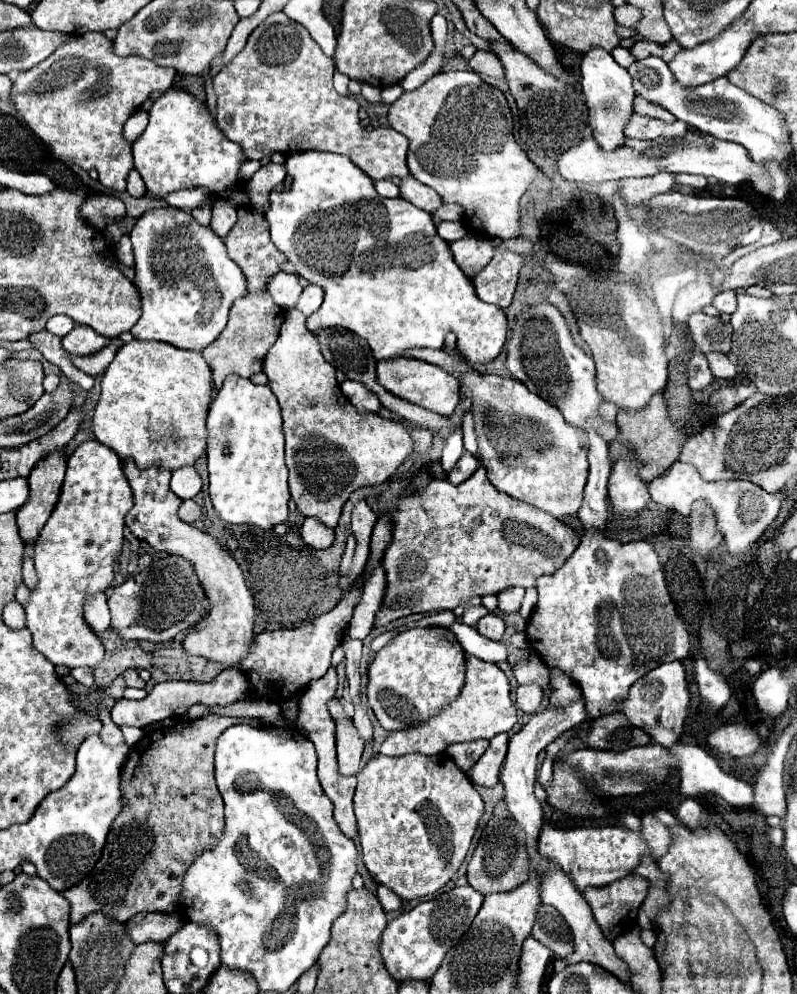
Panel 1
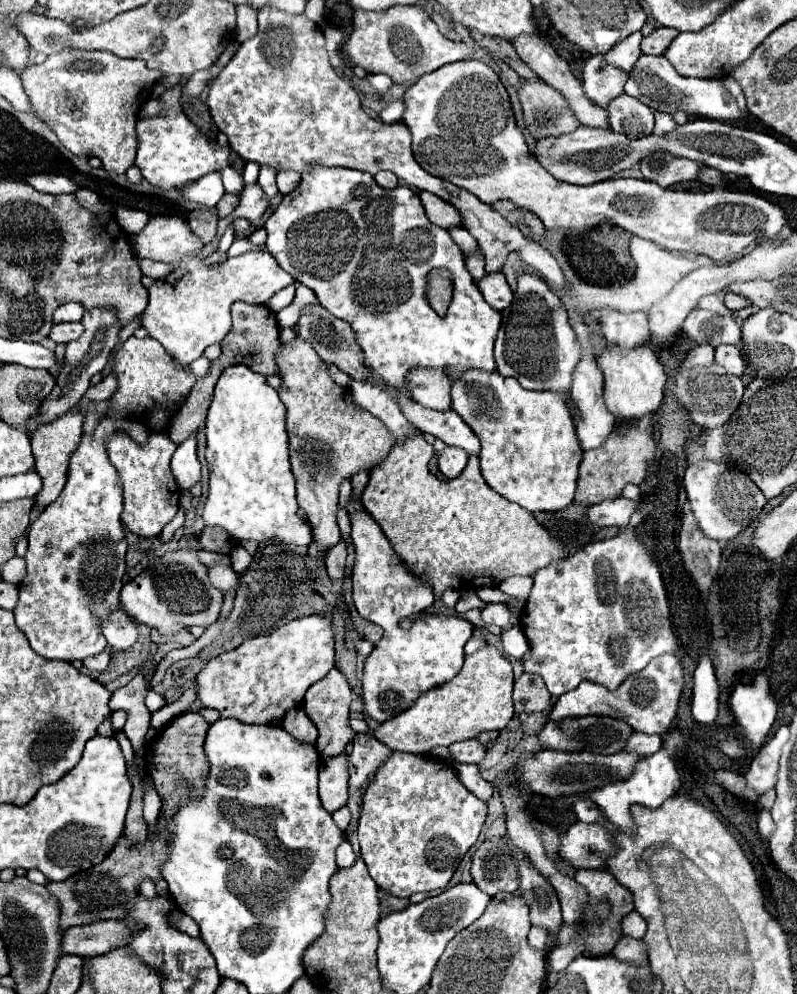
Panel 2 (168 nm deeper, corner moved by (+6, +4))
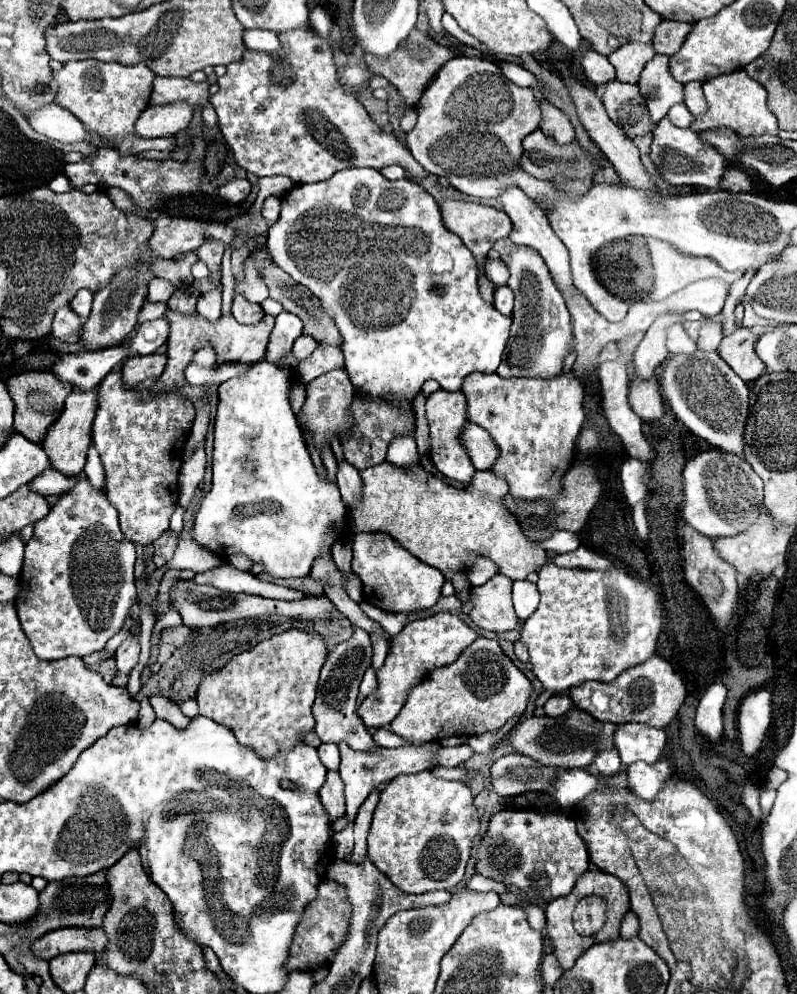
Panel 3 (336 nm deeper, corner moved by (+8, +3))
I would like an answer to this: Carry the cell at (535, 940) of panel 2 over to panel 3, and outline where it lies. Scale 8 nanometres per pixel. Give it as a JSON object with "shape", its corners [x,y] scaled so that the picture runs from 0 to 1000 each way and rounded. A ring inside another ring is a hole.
{"shape":[[[662,910],[657,912],[660,921],[662,921],[662,929],[668,935],[673,937],[680,937],[685,933],[685,921],[683,921],[683,914],[675,912],[675,910]]]}

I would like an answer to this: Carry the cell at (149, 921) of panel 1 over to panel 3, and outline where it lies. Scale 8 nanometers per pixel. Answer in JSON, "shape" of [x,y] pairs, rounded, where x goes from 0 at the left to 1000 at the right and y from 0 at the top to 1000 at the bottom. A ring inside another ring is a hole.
{"shape":[[[83,933],[83,935],[70,935],[50,945],[45,945],[38,951],[40,961],[63,967],[70,961],[85,959],[85,957],[130,957],[133,953],[133,941],[128,933],[123,935],[100,935],[100,933]]]}

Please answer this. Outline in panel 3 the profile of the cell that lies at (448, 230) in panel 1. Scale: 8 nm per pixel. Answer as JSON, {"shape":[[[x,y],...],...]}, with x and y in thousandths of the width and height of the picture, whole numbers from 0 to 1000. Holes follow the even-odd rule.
{"shape":[[[610,263],[610,279],[622,287],[635,287],[637,285],[637,269],[632,267],[632,263]]]}

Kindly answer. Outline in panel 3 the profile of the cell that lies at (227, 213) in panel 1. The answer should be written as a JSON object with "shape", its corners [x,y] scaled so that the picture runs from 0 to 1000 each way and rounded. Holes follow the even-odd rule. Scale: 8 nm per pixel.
{"shape":[[[291,180],[289,184],[276,188],[276,198],[289,204],[304,204],[311,198],[314,190],[316,186],[311,180]]]}

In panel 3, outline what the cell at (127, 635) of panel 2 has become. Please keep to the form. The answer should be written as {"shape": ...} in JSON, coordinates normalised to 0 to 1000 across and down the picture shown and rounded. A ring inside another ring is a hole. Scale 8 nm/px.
{"shape":[[[168,629],[163,641],[146,653],[146,667],[148,675],[163,679],[163,675],[173,669],[176,663],[176,647],[173,647],[173,629]]]}

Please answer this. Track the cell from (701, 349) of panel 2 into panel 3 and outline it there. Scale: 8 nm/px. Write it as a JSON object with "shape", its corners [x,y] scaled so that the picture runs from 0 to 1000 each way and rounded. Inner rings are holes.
{"shape":[[[888,321],[883,325],[883,329],[878,331],[878,339],[876,339],[876,351],[881,353],[898,353],[903,343],[906,343],[906,327],[896,321]]]}

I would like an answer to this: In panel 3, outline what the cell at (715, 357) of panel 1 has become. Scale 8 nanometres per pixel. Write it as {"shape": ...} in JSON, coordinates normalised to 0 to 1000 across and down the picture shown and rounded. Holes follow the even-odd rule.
{"shape":[[[926,329],[918,337],[908,339],[901,349],[901,357],[936,385],[949,383],[961,373],[961,367],[951,361],[949,353],[946,353],[949,343],[951,343],[951,337],[944,331]]]}

